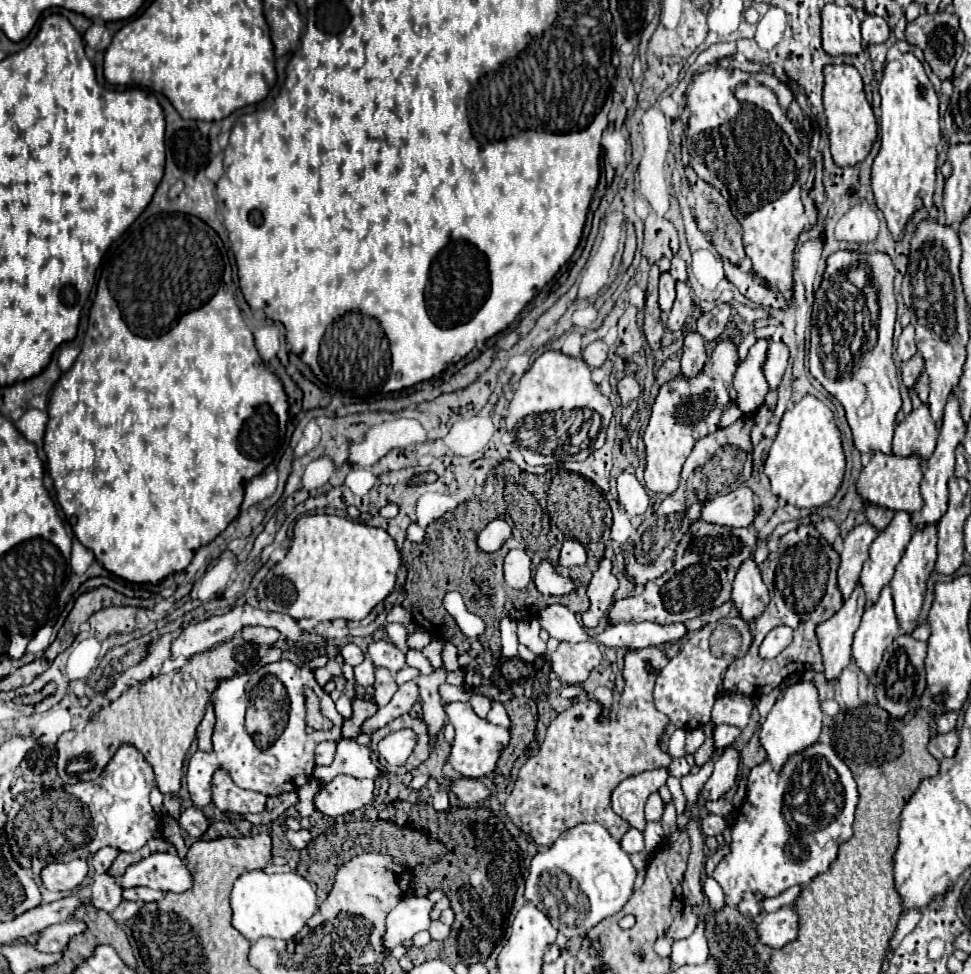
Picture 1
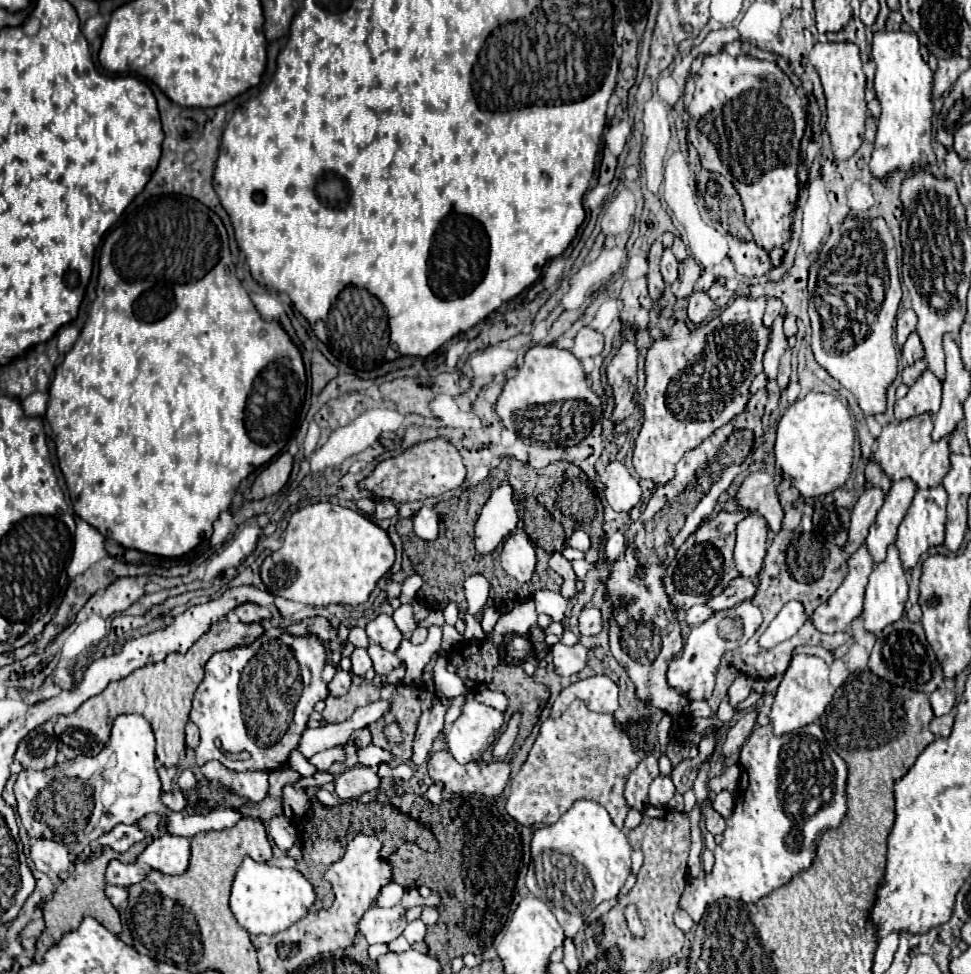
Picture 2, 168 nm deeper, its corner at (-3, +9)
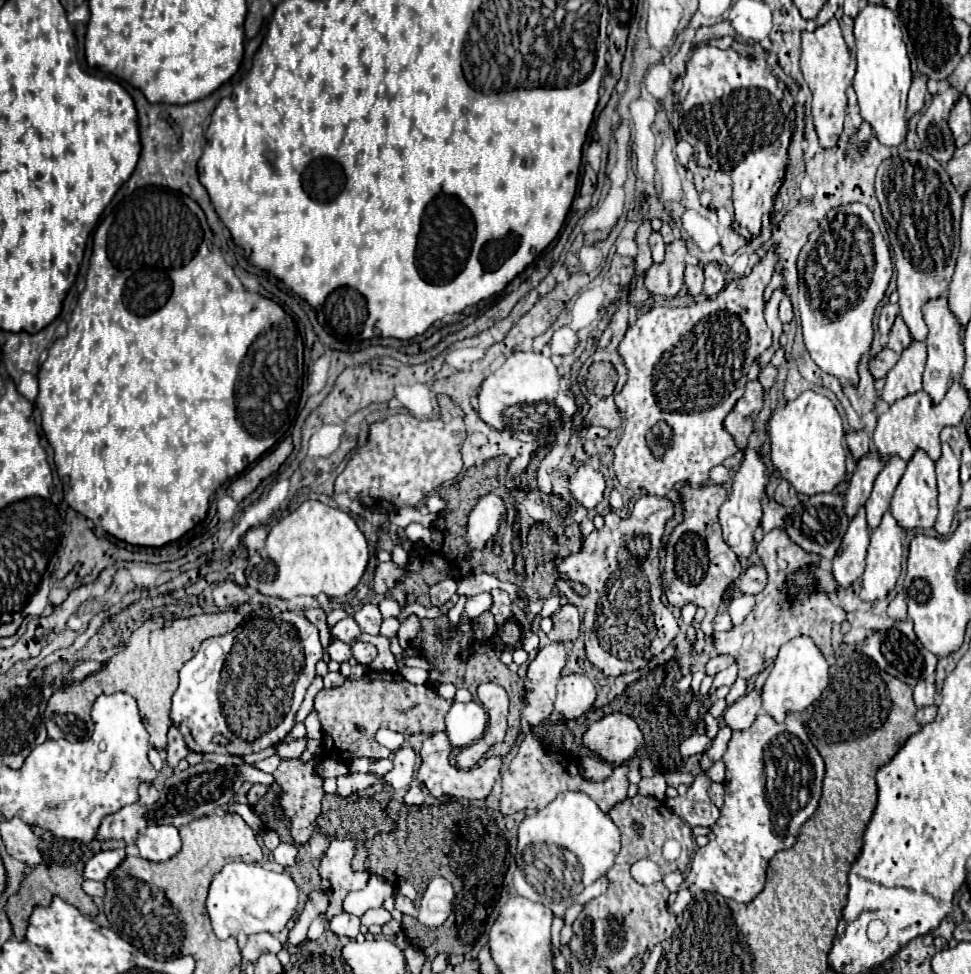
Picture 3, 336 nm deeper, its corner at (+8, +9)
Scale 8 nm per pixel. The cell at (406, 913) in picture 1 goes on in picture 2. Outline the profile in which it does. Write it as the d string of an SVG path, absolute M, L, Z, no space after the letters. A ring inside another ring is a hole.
M401 906L395 908L371 908L363 914L357 928L359 934L365 936L369 944L389 944L397 938L407 926L405 910Z

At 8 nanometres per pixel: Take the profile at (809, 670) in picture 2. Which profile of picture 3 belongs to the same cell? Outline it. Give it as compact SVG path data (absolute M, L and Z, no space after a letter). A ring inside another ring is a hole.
M794 638L780 648L780 654L774 660L774 668L762 688L762 710L770 714L776 722L784 722L788 712L804 712L828 686L828 662L816 644L806 638Z

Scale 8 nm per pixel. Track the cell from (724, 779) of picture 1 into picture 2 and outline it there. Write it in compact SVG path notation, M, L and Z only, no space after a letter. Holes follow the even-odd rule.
M759 708L743 714L727 732L727 738L723 742L723 754L729 756L733 752L739 752L739 748L743 746L743 742L751 736L753 728L757 726L757 714L759 714Z

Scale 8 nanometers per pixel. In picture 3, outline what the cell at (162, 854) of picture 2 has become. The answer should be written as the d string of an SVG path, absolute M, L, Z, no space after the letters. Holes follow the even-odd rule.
M148 826L138 834L136 846L140 850L140 858L166 862L180 852L180 836L174 826Z

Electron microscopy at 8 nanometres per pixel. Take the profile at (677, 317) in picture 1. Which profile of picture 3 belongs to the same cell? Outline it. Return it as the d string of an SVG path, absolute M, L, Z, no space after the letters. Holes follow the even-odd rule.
M674 240L672 244L666 246L666 258L662 264L652 264L652 268L644 276L646 288L656 296L666 296L674 298L682 284L684 284L684 258L686 258L686 242L684 240Z

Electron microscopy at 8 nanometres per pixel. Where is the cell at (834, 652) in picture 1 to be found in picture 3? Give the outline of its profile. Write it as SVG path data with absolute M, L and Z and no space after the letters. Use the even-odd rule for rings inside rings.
M860 508L858 514L852 518L848 532L844 534L842 546L838 548L832 560L832 574L842 590L850 588L854 582L862 578L868 542L870 542L870 530L866 526L864 508Z

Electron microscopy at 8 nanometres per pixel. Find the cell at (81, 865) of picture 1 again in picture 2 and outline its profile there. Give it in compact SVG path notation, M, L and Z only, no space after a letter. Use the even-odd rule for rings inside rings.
M31 838L31 848L29 848L29 858L37 866L37 870L49 874L49 872L65 872L73 856L67 852L67 848L59 842L47 840L47 838Z

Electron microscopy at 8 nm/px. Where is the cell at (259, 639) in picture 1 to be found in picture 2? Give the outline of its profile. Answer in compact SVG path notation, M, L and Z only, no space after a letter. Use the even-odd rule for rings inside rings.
M245 602L245 604L235 608L235 614L241 622L251 624L251 622L261 622L265 618L271 618L271 608L269 606L257 606L253 602Z

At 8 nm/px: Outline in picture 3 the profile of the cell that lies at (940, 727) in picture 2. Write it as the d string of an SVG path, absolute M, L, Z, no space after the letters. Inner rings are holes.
M936 706L920 708L920 710L916 712L916 722L918 722L920 726L926 726L928 722L934 722L934 720L936 720L936 712L938 712L938 708L936 708Z

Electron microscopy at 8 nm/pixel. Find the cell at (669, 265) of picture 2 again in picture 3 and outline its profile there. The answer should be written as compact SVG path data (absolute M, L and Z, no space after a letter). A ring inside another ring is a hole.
M652 232L652 236L650 236L650 250L652 250L652 260L656 262L656 264L660 264L662 260L664 260L664 242L662 242L662 236L660 236L660 232Z

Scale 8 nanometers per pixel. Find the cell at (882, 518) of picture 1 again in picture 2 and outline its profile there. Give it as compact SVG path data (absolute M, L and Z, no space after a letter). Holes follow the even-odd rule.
M869 458L867 466L865 466L865 478L867 478L867 482L871 482L873 486L883 488L885 492L891 488L891 480L889 480L889 478L887 478L887 474L881 470L881 466L879 466L879 464L875 464L875 460L873 460L873 458Z

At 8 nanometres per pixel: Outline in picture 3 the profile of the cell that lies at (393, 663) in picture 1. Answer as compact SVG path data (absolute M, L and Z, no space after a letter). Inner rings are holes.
M374 604L362 606L362 608L354 614L354 620L356 620L358 626L362 628L362 632L368 632L368 634L372 634L372 636L378 636L380 624L382 624L382 616L380 616L378 606L374 606Z

